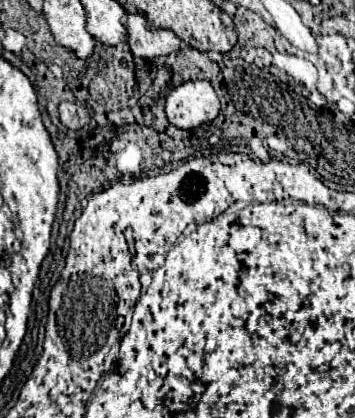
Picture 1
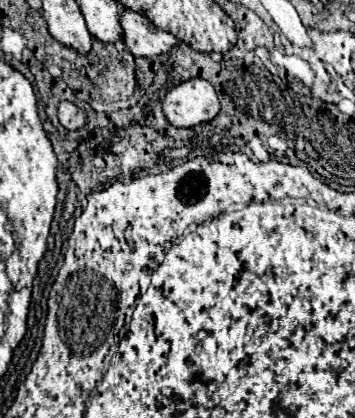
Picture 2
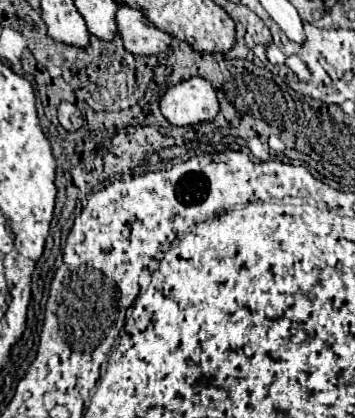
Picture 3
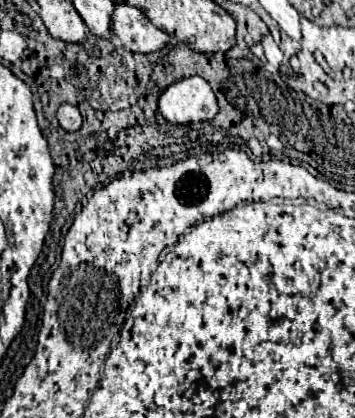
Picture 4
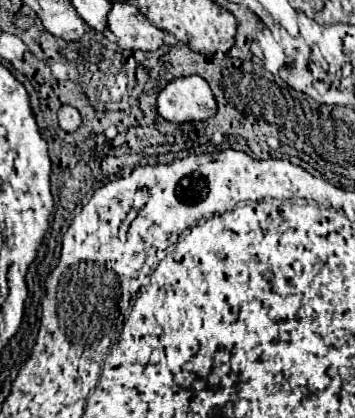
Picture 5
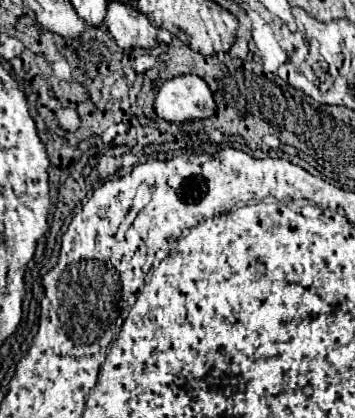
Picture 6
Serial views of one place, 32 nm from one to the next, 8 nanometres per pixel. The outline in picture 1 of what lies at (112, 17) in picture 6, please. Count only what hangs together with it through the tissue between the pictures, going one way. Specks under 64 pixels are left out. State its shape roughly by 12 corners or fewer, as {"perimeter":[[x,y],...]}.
{"perimeter":[[126,14],[126,44],[134,56],[156,58],[178,52],[172,30]]}

